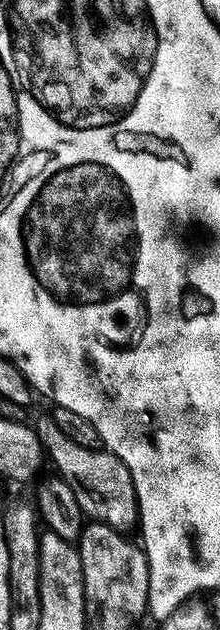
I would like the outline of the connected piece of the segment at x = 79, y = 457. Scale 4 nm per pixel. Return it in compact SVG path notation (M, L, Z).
M45 415L35 421L37 438L41 441L41 448L53 460L56 476L71 487L75 499L79 503L82 514L93 521L102 521L113 529L129 531L139 521L137 512L137 491L129 474L129 468L113 453L98 447L88 449L79 447L79 443L71 443L63 431L53 422L52 416Z

